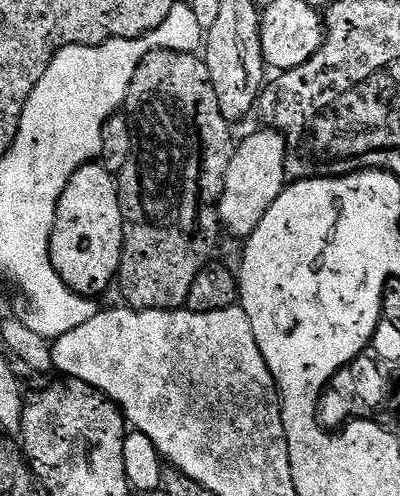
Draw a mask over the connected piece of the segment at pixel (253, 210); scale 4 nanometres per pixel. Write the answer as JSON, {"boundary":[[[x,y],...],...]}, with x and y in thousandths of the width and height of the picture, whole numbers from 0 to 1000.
{"boundary":[[[658,260],[620,272],[588,290],[580,323],[565,341],[560,387],[550,399],[550,446],[563,468],[570,466],[598,486],[618,484],[635,470],[645,446],[665,438],[675,413],[695,405],[695,397],[715,375],[710,351],[710,274],[698,264]]]}

